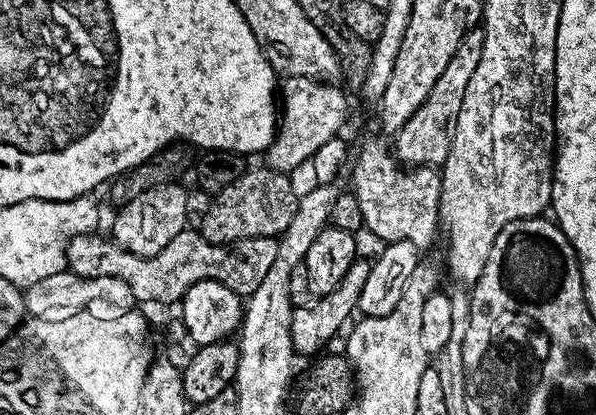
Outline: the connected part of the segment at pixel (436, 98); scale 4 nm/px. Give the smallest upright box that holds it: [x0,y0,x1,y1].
[395,28,484,168]

